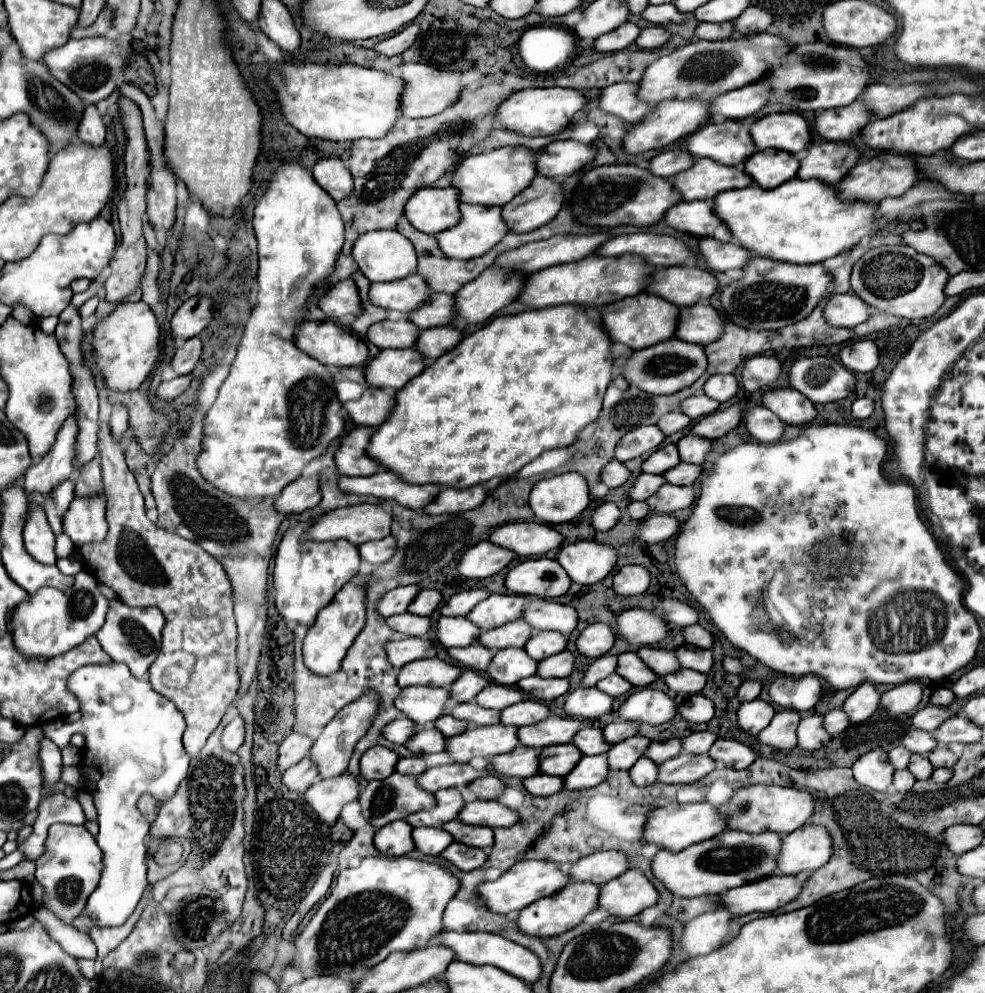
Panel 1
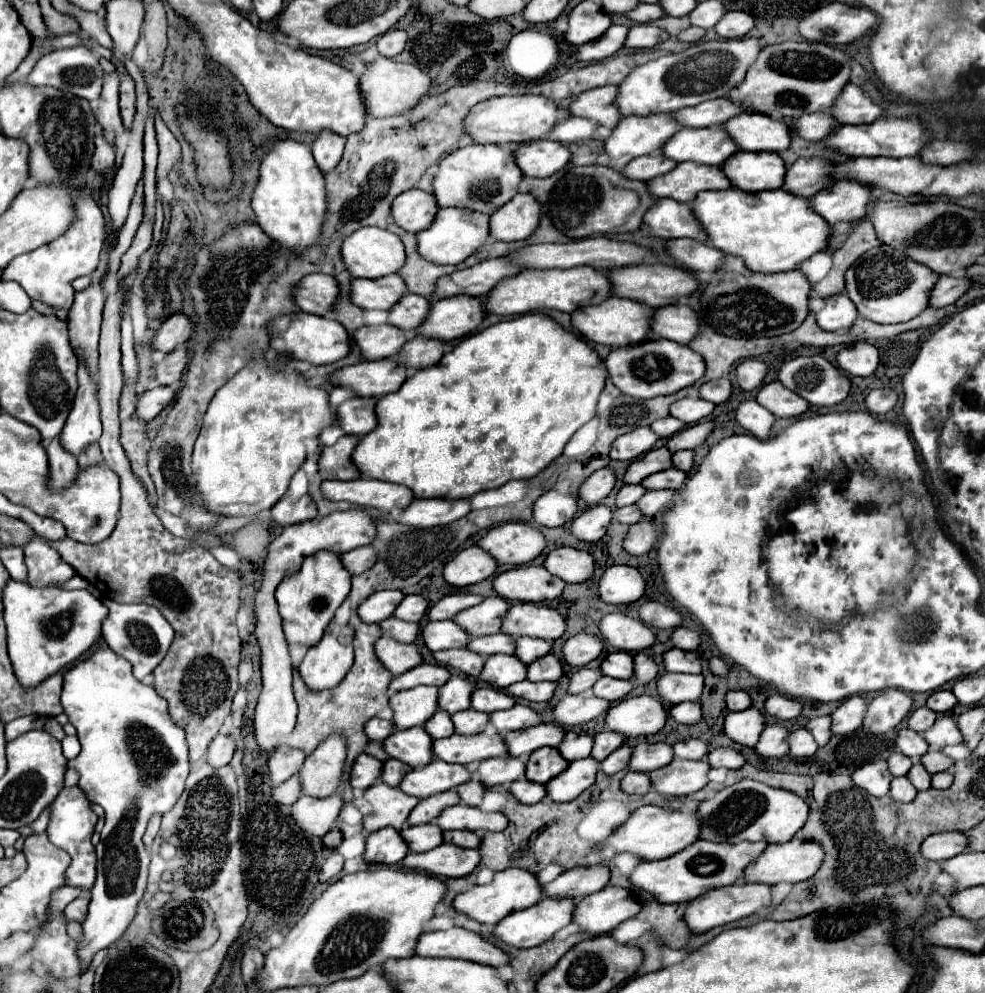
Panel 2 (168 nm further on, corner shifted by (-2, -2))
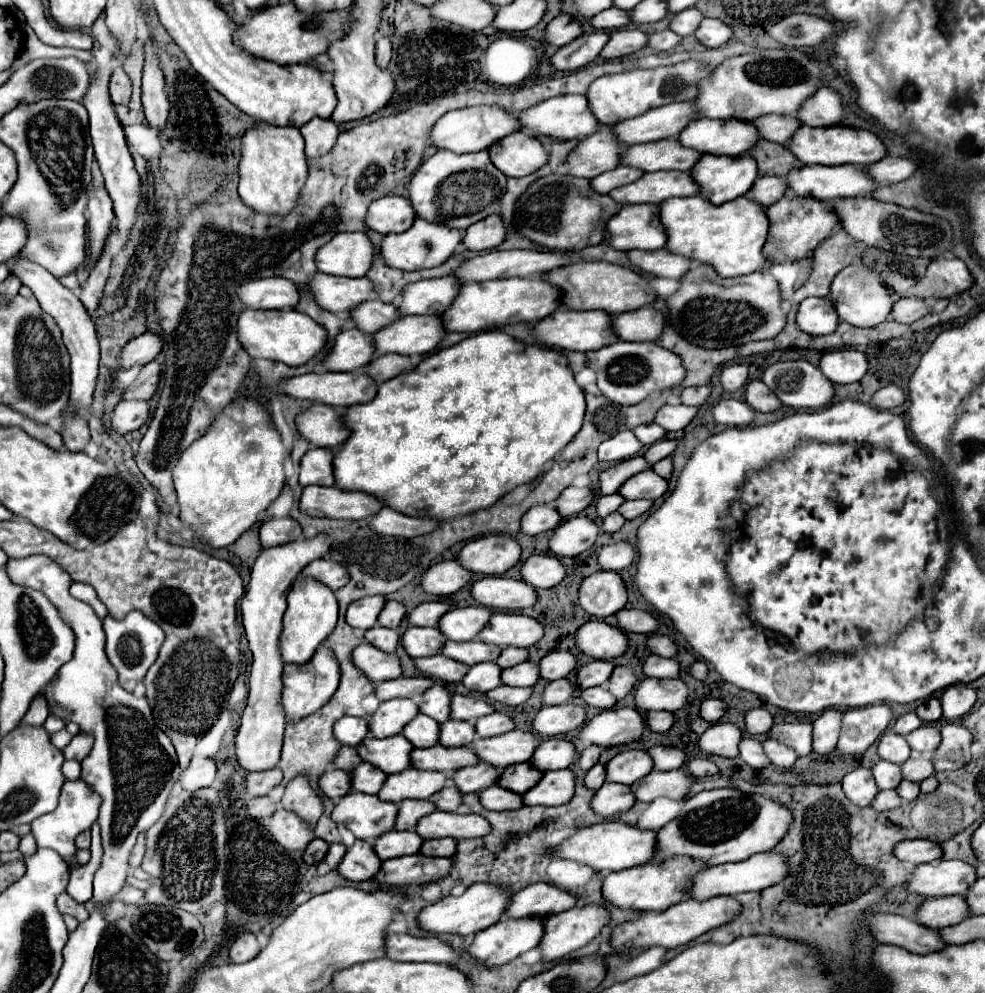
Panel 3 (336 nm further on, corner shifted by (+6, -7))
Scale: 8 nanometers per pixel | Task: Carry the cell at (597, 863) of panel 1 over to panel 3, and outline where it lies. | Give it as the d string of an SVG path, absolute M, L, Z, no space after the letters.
M537 882L529 884L523 890L515 892L511 904L507 908L507 916L511 918L547 918L551 914L569 910L577 904L577 896L569 890L563 890L555 884Z

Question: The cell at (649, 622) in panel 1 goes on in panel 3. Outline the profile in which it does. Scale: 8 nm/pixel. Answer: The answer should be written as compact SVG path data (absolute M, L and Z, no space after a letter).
M601 620L585 622L577 634L577 648L597 660L613 660L629 650L629 638L617 626L609 626Z

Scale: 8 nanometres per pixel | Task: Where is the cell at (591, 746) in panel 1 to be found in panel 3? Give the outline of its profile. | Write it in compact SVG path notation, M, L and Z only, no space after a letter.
M549 738L549 740L543 740L531 762L535 768L541 768L541 770L561 770L561 768L569 768L573 762L575 762L575 746L573 742L569 740L561 740L561 738Z

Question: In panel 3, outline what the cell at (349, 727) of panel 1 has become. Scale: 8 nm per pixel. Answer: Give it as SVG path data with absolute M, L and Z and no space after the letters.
M295 776L287 786L285 786L285 796L283 796L283 808L299 814L303 820L317 824L319 816L323 814L323 802L319 794L307 784L305 776Z

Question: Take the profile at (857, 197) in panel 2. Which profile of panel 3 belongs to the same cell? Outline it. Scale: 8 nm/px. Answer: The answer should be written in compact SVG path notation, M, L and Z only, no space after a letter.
M783 196L779 202L767 208L767 218L771 222L769 242L765 244L765 254L773 264L785 262L789 258L805 258L807 252L815 250L815 246L833 232L833 228L841 226L841 218L833 212L833 202L819 202L815 198L801 196Z

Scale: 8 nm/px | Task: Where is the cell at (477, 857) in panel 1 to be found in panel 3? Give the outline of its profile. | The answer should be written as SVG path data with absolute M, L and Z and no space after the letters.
M399 856L385 860L381 870L375 874L375 880L389 886L407 886L407 884L429 884L449 876L453 868L453 858L433 858L433 856Z

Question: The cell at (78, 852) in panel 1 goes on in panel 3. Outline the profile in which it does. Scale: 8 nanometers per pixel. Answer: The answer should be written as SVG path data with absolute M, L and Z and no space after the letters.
M75 780L75 782L65 782L61 788L61 796L59 796L59 806L49 812L39 816L37 820L31 822L31 832L37 840L39 848L51 848L55 850L63 860L71 862L71 868L75 868L75 856L77 856L77 846L75 846L75 838L89 830L91 824L97 820L99 814L99 804L101 798L83 782L83 780Z

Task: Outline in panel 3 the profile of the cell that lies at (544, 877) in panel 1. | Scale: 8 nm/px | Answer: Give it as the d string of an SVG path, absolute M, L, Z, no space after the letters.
M477 882L469 886L461 896L447 896L439 900L437 904L431 904L421 910L419 914L419 926L437 934L461 934L461 936L473 936L475 932L485 930L487 926L495 924L501 920L505 914L505 904L509 904L509 888L501 884L491 884L491 882Z

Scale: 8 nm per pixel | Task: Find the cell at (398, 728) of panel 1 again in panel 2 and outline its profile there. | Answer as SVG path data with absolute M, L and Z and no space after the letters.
M369 719L369 723L365 723L365 735L371 739L371 741L381 741L385 739L389 733L393 733L395 727L391 721L383 721L383 719Z

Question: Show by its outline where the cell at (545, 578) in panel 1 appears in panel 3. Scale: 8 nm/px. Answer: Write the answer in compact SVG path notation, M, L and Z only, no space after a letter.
M487 576L473 584L473 598L495 610L523 610L537 602L537 590L525 580Z

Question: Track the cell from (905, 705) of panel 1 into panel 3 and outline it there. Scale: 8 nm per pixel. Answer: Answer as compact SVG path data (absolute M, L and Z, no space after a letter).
M873 704L865 708L847 710L843 714L839 752L859 758L889 726L893 710L887 704Z

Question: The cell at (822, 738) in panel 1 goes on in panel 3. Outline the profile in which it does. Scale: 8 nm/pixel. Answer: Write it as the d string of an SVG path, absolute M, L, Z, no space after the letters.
M765 740L763 742L763 748L765 748L765 754L769 756L769 760L775 764L775 766L783 766L783 768L791 768L795 762L797 762L797 754L791 752L789 746L781 744L779 740Z

